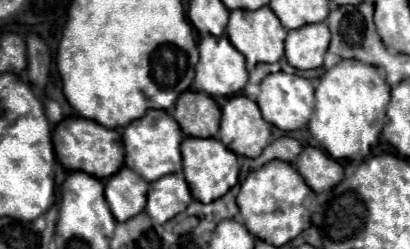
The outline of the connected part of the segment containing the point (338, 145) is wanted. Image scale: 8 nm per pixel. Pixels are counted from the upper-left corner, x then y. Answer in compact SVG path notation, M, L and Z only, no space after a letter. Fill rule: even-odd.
M340 60L318 80L316 108L308 124L310 134L332 158L362 160L376 146L378 136L384 128L384 120L388 120L388 100L390 86L376 66L364 64L360 60Z

